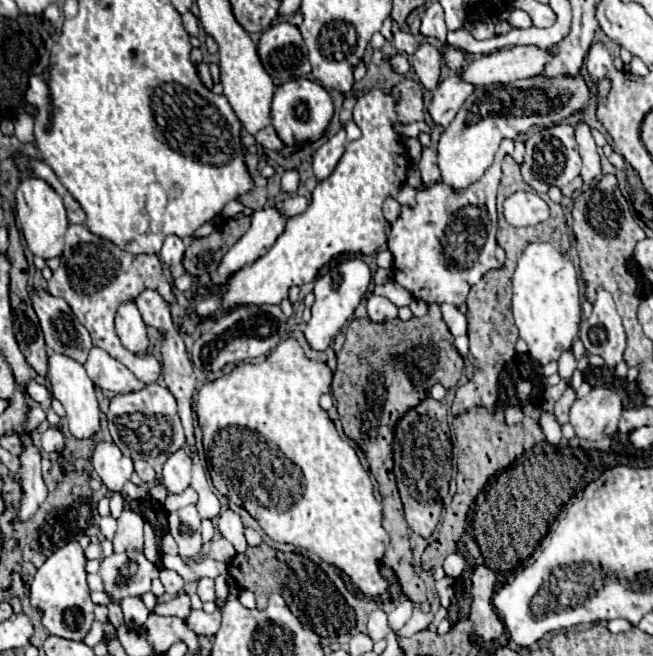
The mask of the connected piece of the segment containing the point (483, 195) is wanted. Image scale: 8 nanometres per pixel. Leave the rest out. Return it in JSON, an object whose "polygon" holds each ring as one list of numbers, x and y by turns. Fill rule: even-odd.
{"polygon":[[504,139,492,166,484,176,466,190,450,190,436,182,416,192,414,206,402,206,400,216,392,224,388,248,394,256,392,276,414,298,432,302,448,302,460,306,466,302,470,286,474,286,488,270,504,264,504,250,496,244,496,188,500,184,500,162,514,150,514,141]]}

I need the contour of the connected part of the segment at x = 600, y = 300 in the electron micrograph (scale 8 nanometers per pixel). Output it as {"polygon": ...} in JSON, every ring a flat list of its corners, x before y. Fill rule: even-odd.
{"polygon":[[598,290,592,316,580,324,580,340,586,352,602,356,608,368,614,368,622,360,626,334,610,292]]}

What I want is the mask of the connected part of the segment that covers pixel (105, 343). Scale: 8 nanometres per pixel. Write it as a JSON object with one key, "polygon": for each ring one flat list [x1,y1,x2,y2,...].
{"polygon":[[70,224,66,230,66,246,64,246,60,260,62,260,62,264,48,280,46,290,52,296,64,298,68,302,68,306,72,308,76,318,90,332,94,346,106,350,112,358,116,358,118,362,128,366,144,384,156,382,156,378,160,374,160,362,150,354,138,356,138,354,124,350,118,334,114,332,114,316,122,302,136,300,138,294,146,288,156,290,166,302,176,300,174,292,172,292,172,284,166,280,166,276,162,272,160,258,156,254,134,256,130,252,120,250,116,244,112,244,100,236,94,236,86,226]]}

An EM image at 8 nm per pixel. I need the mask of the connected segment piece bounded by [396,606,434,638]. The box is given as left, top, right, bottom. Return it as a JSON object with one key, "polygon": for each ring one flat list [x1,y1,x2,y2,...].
{"polygon":[[414,606,414,610,412,610,412,618,396,632,396,636,398,638,404,638,404,636,414,636,416,632,420,632,420,630,426,630,428,628,428,624,432,622,432,618,434,618,434,612,424,612,422,608,418,608,418,606]]}

